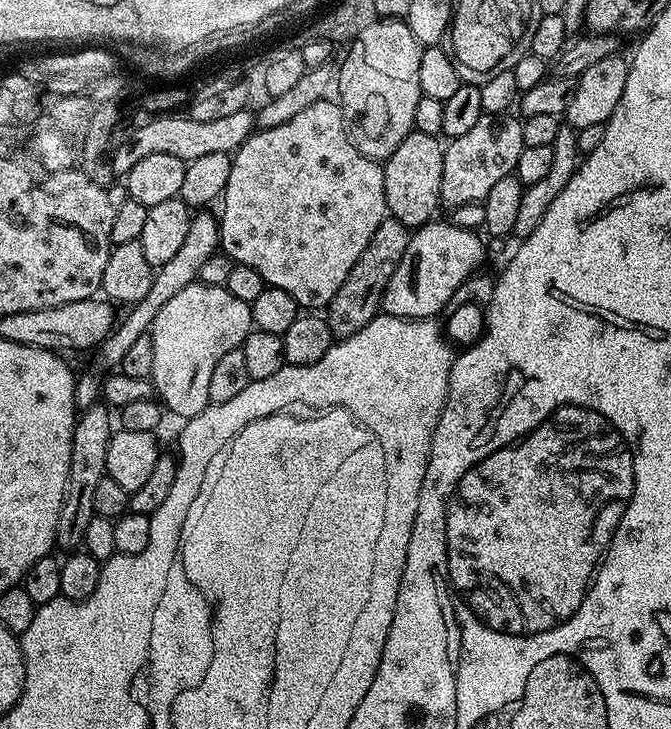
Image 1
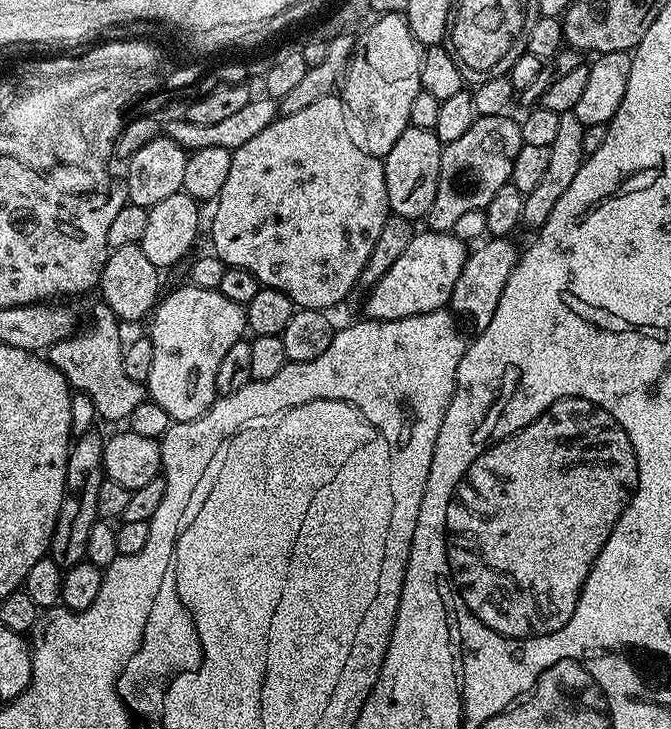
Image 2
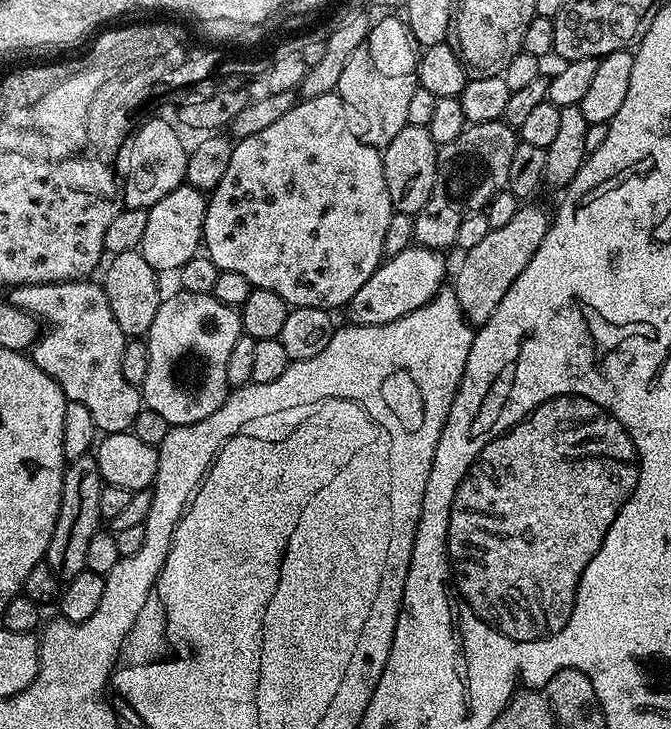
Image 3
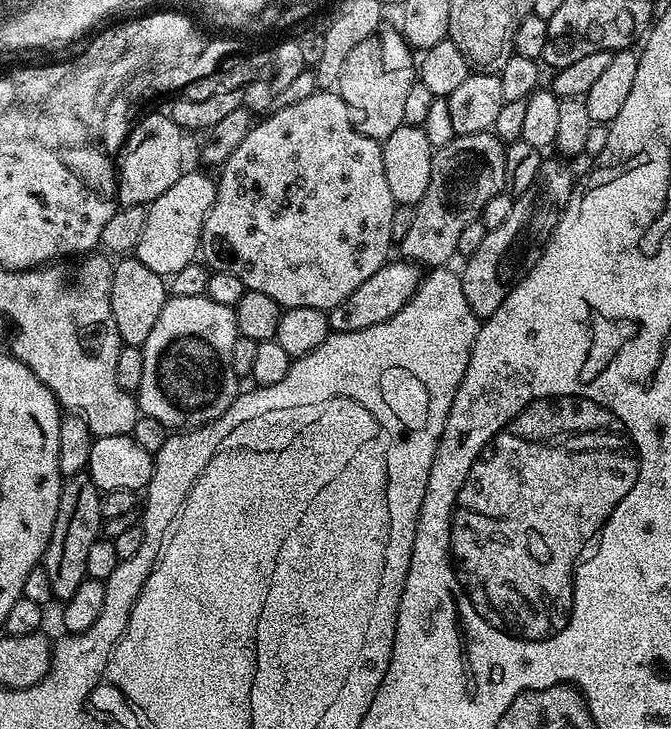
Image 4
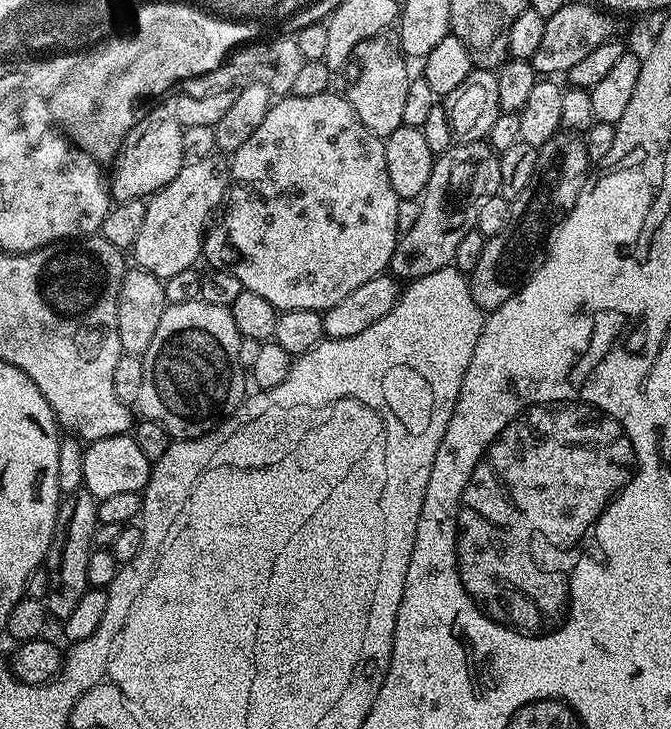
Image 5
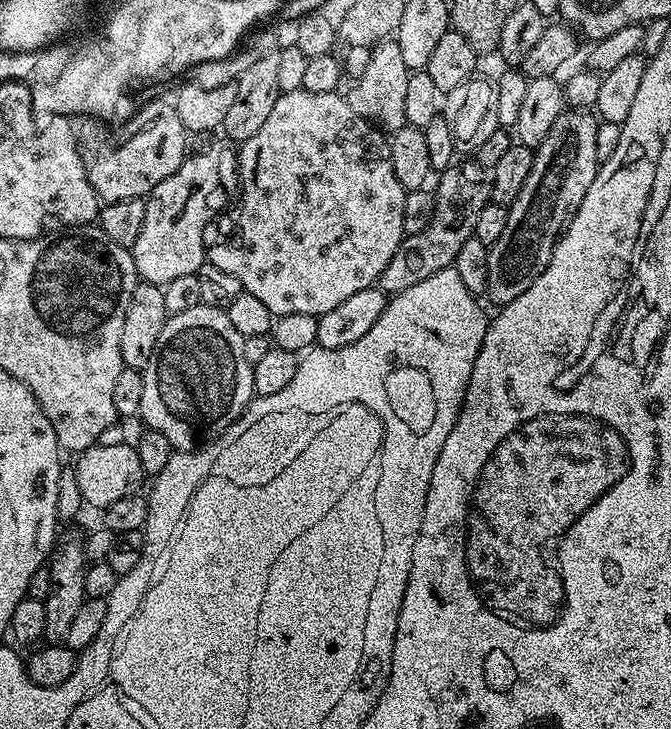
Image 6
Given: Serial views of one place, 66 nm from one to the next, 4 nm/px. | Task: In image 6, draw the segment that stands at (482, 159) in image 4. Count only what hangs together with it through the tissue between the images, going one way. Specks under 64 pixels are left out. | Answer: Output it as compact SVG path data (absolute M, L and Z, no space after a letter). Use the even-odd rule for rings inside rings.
M459 166L443 169L439 173L440 181L434 187L435 204L429 224L420 233L405 235L400 241L394 258L382 270L378 287L386 294L395 294L410 286L418 286L430 274L438 274L438 270L451 268L458 258L458 250L462 250L462 242L466 242L476 231L478 214L490 202L490 188L480 180L471 180Z

